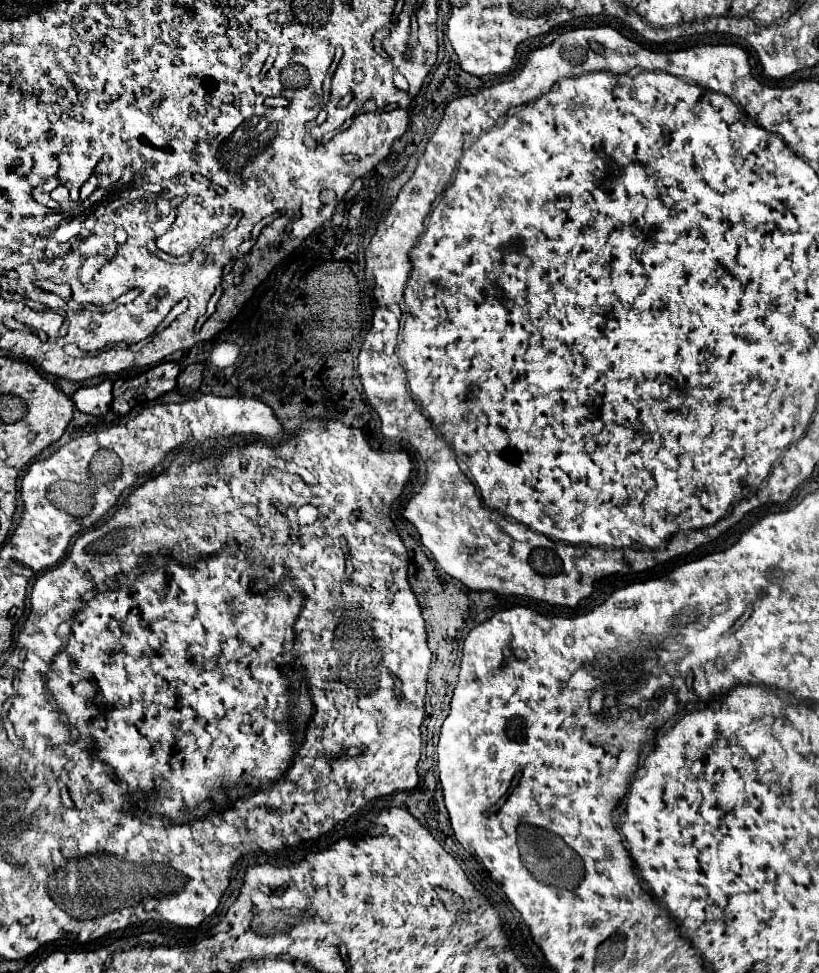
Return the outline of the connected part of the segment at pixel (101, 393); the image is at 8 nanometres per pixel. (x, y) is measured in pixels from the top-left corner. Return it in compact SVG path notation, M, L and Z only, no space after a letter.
M103 380L97 386L81 386L71 398L81 412L101 416L111 408L111 402L113 402L111 386L113 386L111 380Z

